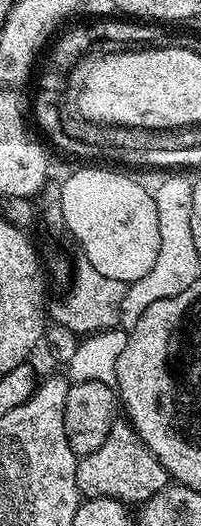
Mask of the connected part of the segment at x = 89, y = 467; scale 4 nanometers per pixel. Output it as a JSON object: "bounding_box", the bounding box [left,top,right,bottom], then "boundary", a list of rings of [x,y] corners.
{"bounding_box":[77,422,169,502],"boundary":[[[117,422],[109,430],[109,438],[93,450],[93,454],[82,457],[77,466],[77,486],[80,497],[113,498],[124,502],[142,502],[157,494],[169,483],[165,466],[145,446],[143,439],[136,434],[130,423]]]}

